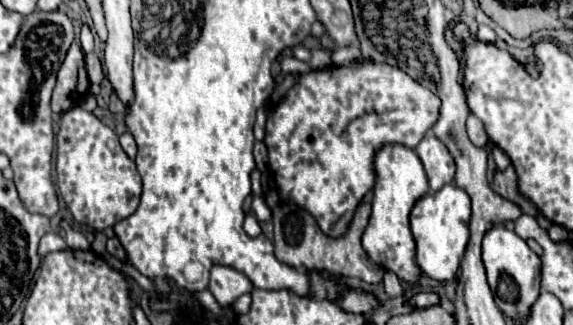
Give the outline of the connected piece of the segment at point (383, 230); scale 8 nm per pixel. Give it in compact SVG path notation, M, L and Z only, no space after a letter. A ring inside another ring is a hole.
M384 145L376 153L376 185L372 197L372 215L362 235L362 247L368 257L384 267L394 271L400 281L418 283L424 271L416 265L416 243L410 231L410 209L412 205L428 193L428 179L414 149L404 145Z

